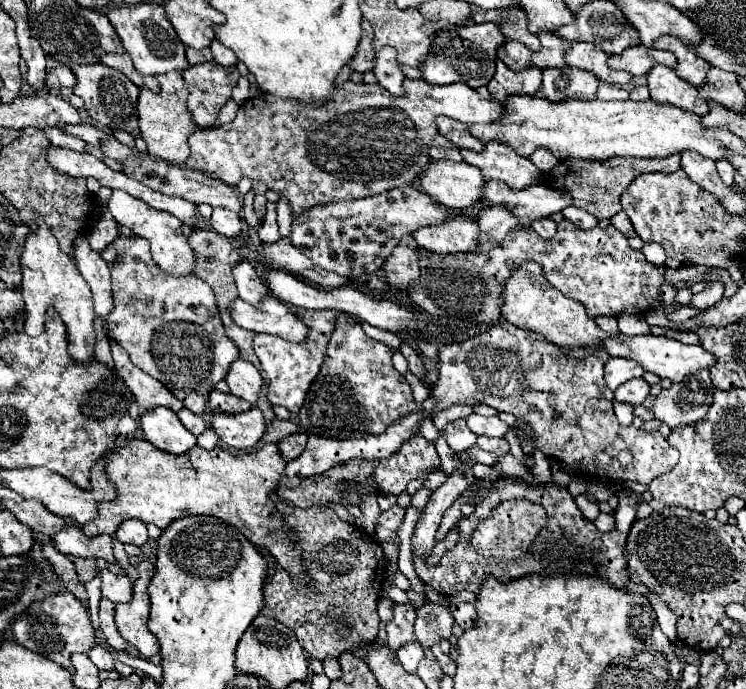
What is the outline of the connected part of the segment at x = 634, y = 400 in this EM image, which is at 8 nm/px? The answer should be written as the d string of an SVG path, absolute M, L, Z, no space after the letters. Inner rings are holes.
M644 379L626 381L624 385L620 385L614 391L616 401L626 401L626 403L632 403L632 405L642 405L648 395L650 395L650 385Z

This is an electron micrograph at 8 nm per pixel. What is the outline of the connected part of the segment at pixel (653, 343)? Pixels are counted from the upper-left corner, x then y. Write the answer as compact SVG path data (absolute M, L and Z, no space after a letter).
M622 333L612 335L604 341L604 351L608 351L608 355L612 357L630 357L634 361L638 361L640 365L644 365L646 371L656 373L658 377L666 377L672 383L682 381L686 375L694 375L700 369L710 369L716 363L716 357L712 353L708 353L702 345L684 345L676 339L670 337L656 337L656 335L638 335L638 337L626 337Z

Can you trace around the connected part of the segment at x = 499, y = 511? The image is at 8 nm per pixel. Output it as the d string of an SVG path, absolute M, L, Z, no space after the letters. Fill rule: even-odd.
M510 499L510 501L502 501L496 509L490 511L488 519L478 523L478 527L470 537L470 543L476 549L476 553L484 557L512 561L528 551L530 543L534 541L534 537L544 525L546 525L546 509L542 505L528 499Z

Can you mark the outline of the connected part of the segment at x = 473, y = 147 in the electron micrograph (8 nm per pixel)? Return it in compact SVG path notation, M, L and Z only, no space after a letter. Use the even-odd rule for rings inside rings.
M438 117L438 131L444 135L448 141L452 141L460 149L470 149L470 151L484 151L484 143L468 133L468 125L448 119L448 117Z

